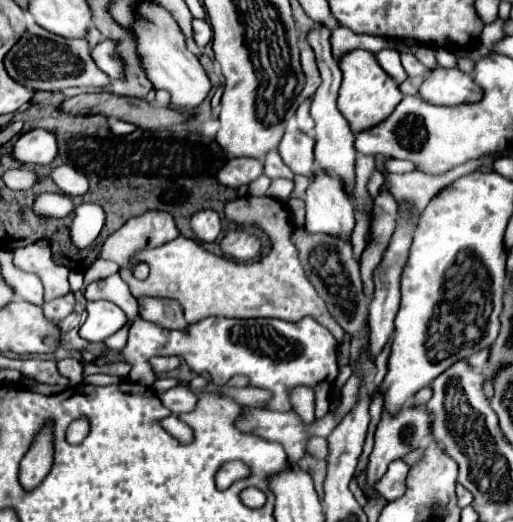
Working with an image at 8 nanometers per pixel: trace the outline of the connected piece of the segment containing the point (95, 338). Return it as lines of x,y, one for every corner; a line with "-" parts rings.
108,300
88,302
86,310
88,310
88,318
80,328
80,336
86,338
88,342
102,342
104,338
120,330
126,322
126,314

